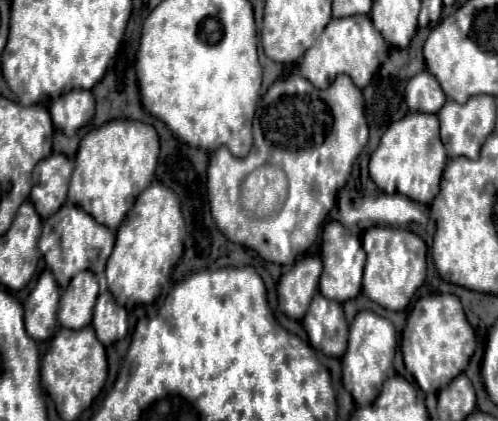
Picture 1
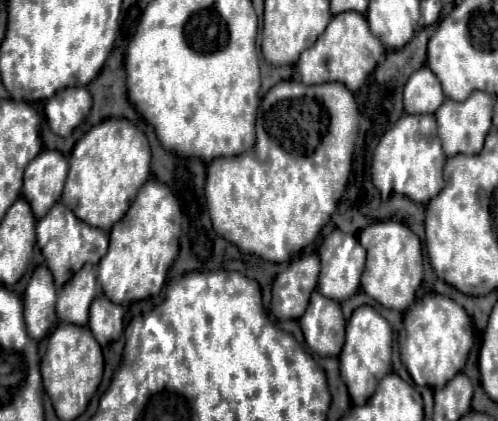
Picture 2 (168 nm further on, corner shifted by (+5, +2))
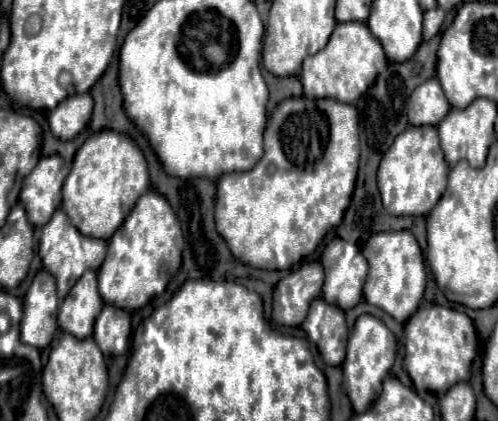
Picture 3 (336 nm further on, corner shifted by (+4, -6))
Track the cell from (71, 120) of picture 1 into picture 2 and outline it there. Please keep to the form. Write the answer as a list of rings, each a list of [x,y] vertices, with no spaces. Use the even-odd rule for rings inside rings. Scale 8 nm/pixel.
[[[64,88],[46,102],[46,120],[54,134],[70,136],[72,130],[88,116],[92,96],[86,88]]]

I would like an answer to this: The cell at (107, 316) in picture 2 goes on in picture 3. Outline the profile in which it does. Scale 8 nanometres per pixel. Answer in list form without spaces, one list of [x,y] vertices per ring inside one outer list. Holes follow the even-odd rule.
[[[105,304],[95,322],[93,338],[105,356],[125,354],[129,348],[129,338],[131,338],[129,312],[117,308],[117,306]]]

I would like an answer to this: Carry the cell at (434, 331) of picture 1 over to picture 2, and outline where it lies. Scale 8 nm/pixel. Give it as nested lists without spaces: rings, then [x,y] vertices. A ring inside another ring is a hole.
[[[428,294],[418,298],[404,314],[406,340],[400,348],[402,364],[408,368],[416,386],[442,388],[466,364],[470,346],[474,342],[474,324],[452,298],[442,294]]]

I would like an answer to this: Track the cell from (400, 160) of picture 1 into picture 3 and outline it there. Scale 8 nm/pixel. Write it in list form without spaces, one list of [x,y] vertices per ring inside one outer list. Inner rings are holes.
[[[409,126],[395,138],[391,148],[385,152],[377,172],[383,208],[393,216],[427,216],[431,208],[439,202],[441,194],[445,192],[447,172],[449,166],[439,146],[437,128]]]

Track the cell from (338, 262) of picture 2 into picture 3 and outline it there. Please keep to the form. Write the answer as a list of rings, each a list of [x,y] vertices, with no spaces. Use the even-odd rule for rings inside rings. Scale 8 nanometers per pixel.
[[[341,238],[331,240],[321,256],[325,268],[323,300],[337,304],[341,310],[351,310],[363,298],[363,282],[367,276],[365,256],[359,246]]]

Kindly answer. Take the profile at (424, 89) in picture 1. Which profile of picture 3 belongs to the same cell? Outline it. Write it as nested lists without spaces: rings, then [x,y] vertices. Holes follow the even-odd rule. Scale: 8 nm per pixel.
[[[431,78],[421,86],[417,86],[407,104],[409,124],[413,126],[425,126],[425,124],[437,126],[447,116],[449,110],[451,106],[437,78]]]

